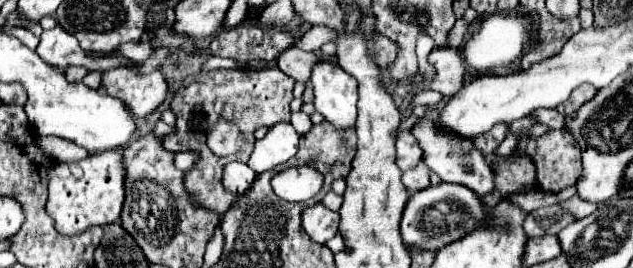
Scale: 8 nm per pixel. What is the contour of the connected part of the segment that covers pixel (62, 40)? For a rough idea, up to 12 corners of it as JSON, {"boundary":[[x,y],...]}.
{"boundary":[[59,24],[43,30],[35,50],[59,68],[111,70],[139,66],[125,56],[95,60]]}

